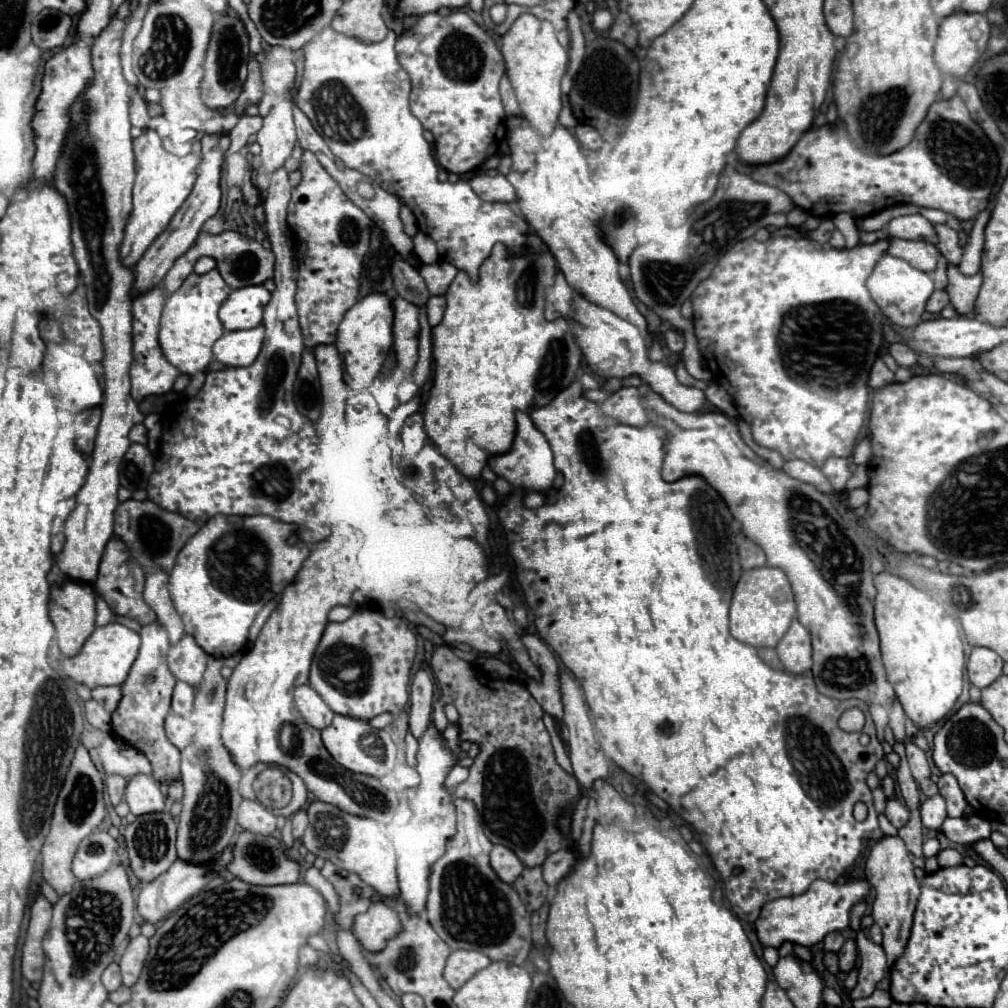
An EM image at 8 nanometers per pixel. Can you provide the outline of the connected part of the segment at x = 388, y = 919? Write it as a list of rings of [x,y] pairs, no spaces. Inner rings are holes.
[[[382,899],[372,901],[366,913],[354,917],[352,933],[368,953],[378,953],[384,945],[396,937],[402,929],[402,921],[396,909],[386,905]]]

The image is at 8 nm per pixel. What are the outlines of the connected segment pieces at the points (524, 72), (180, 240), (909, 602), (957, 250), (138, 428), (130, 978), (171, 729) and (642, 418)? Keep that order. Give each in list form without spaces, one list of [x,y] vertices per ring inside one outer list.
[[[520,15],[510,31],[498,39],[500,51],[506,61],[506,73],[514,87],[522,117],[542,135],[548,137],[558,125],[558,115],[562,109],[560,79],[568,67],[568,51],[558,43],[554,27],[534,15]]]
[[[204,135],[202,137],[202,165],[200,165],[200,173],[198,173],[198,179],[196,179],[196,185],[192,189],[190,197],[178,209],[176,217],[172,219],[172,225],[168,225],[168,229],[148,247],[144,257],[134,265],[134,291],[138,295],[146,293],[162,283],[164,275],[174,265],[174,261],[194,245],[204,221],[216,215],[216,211],[220,207],[220,169],[222,169],[224,153],[226,153],[228,145],[230,145],[228,135]]]
[[[884,571],[874,577],[874,585],[878,589],[874,615],[888,681],[908,719],[920,731],[930,729],[954,709],[962,693],[966,657],[960,629],[952,617],[946,617],[946,609],[938,601],[906,579]]]
[[[934,225],[936,227],[936,233],[938,233],[938,249],[940,253],[946,257],[948,263],[954,263],[958,265],[960,259],[962,259],[962,245],[960,245],[960,239],[958,239],[958,233],[946,225]]]
[[[138,423],[130,429],[130,441],[132,443],[142,443],[142,445],[148,443],[148,433],[146,433],[146,427],[142,423]]]
[[[138,935],[138,937],[130,939],[130,943],[120,959],[120,971],[122,971],[124,985],[132,987],[138,981],[140,971],[146,961],[146,955],[148,955],[148,937]]]
[[[170,713],[166,717],[166,733],[168,733],[168,739],[178,747],[178,749],[184,749],[192,743],[192,737],[194,737],[194,725],[176,715],[176,713]]]
[[[626,387],[626,389],[616,391],[600,405],[600,411],[606,417],[620,421],[624,425],[644,427],[648,423],[648,415],[646,415],[646,409],[642,407],[642,399],[640,399],[640,389],[636,389],[636,387]]]

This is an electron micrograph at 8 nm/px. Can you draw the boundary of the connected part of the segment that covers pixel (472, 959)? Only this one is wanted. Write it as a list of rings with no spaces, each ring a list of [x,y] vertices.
[[[452,951],[444,969],[444,979],[454,987],[460,989],[472,975],[488,967],[492,961],[484,957],[484,953],[472,953],[472,951]]]

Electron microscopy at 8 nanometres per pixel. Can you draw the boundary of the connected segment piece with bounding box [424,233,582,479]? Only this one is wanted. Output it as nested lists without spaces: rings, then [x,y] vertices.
[[[532,233],[528,237],[526,257],[508,259],[506,247],[496,243],[492,255],[480,267],[480,281],[470,283],[468,275],[460,271],[446,293],[444,317],[432,327],[432,357],[436,371],[424,403],[424,429],[438,451],[468,479],[480,479],[488,459],[502,455],[512,447],[518,409],[530,413],[536,407],[548,405],[578,373],[582,351],[574,343],[570,325],[564,319],[546,321],[544,317],[544,289],[554,283],[556,271],[558,265],[554,257],[542,247],[540,237]]]

